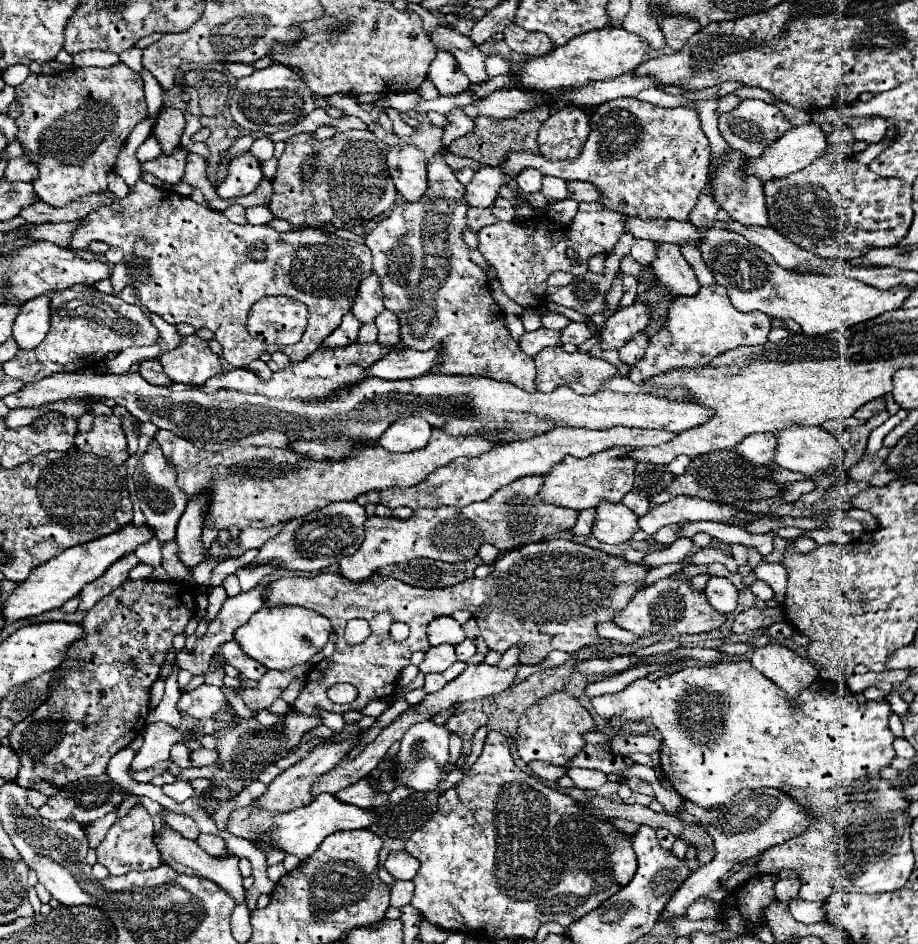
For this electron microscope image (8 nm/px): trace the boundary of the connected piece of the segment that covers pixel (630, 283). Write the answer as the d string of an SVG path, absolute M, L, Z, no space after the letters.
M622 275L622 281L624 281L624 297L620 301L620 307L628 307L634 303L636 299L636 291L638 291L638 281L634 277L626 277Z

